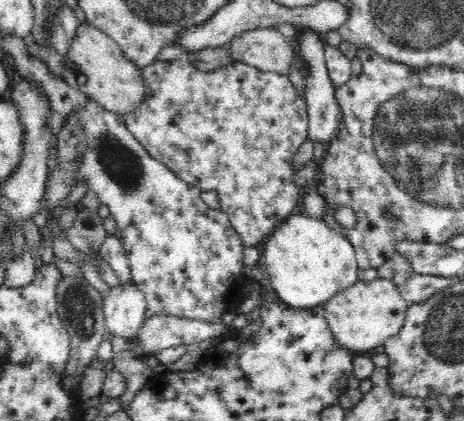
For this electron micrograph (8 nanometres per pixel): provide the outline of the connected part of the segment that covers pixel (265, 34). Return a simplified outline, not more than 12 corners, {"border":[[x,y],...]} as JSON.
{"border":[[274,27],[243,32],[234,62],[287,77],[296,46]]}

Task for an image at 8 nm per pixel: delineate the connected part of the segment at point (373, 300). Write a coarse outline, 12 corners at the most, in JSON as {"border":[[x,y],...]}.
{"border":[[358,280],[323,307],[336,342],[355,354],[400,332],[398,285]]}

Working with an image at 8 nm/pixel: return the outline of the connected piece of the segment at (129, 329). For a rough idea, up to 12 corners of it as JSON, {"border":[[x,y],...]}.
{"border":[[135,283],[103,296],[106,327],[127,340],[145,322],[147,300]]}

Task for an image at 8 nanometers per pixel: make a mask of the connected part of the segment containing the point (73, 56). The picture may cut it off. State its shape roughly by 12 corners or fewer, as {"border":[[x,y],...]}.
{"border":[[80,23],[62,78],[125,117],[146,96],[142,69]]}

